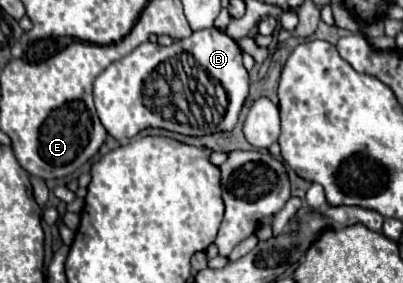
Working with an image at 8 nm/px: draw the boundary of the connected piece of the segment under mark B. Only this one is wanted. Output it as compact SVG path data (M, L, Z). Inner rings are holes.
M217 28L193 32L189 38L175 40L171 46L145 42L125 58L113 62L93 82L97 116L103 128L107 130L107 134L111 134L119 142L137 136L145 128L161 128L183 136L207 136L215 132L231 132L239 120L239 114L247 96L249 96L249 74L243 66L243 52L233 38L229 38L225 32ZM171 82L175 82L183 90L183 98L179 98L179 94L171 90Z

